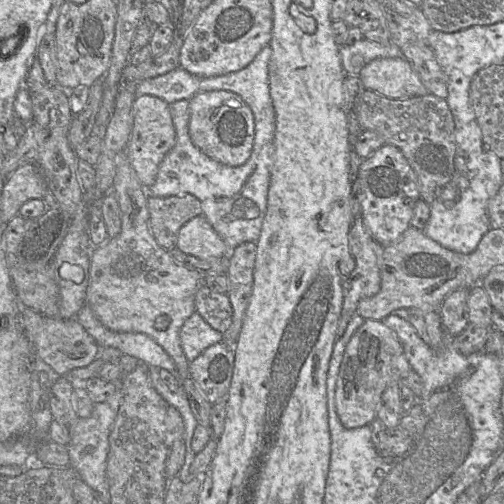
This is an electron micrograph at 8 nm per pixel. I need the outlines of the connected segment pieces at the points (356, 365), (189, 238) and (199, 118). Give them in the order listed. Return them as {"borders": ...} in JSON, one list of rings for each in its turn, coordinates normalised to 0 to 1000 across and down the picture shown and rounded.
{"borders":[[[[724,635],[685,690],[667,756],[665,810],[677,841],[690,851],[734,843],[760,778],[772,764],[800,756],[813,736],[786,663],[760,637]]],[[[403,425],[377,435],[357,452],[349,490],[399,516],[450,510],[454,502],[448,482]]],[[[448,179],[399,183],[375,198],[375,220],[375,270],[397,300],[458,331],[476,329],[492,317],[504,278],[504,236],[474,188]]]]}

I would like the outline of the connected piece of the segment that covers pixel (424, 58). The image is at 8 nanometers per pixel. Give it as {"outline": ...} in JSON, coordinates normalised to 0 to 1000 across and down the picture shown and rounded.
{"outline":[[[813,85],[796,95],[798,107],[821,139],[849,183],[875,196],[889,190],[883,149],[867,125],[859,99],[847,85]]]}

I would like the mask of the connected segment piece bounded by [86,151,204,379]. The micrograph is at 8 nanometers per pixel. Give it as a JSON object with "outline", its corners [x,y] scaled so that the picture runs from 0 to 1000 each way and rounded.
{"outline":[[[250,300],[234,306],[230,325],[220,383],[230,389],[240,417],[240,458],[228,472],[183,492],[171,601],[210,651],[226,659],[286,661],[300,669],[337,706],[355,744],[365,752],[377,744],[375,720],[359,690],[357,653],[387,619],[387,585],[403,563],[405,548],[349,524],[333,498],[313,486],[296,448],[290,373],[274,359]]]}

